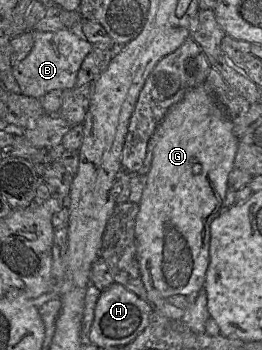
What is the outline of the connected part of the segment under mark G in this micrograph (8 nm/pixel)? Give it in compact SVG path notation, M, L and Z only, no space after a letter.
M201 85L190 89L180 102L171 107L148 143L144 165L138 172L143 184L143 190L138 204L138 213L135 218L135 244L141 279L147 291L147 301L152 305L153 310L158 311L164 316L176 320L182 319L204 286L209 265L210 225L215 218L223 213L223 203L228 189L228 178L231 171L235 168L239 140L240 138L237 138L234 134L231 120L208 89L204 85Z

